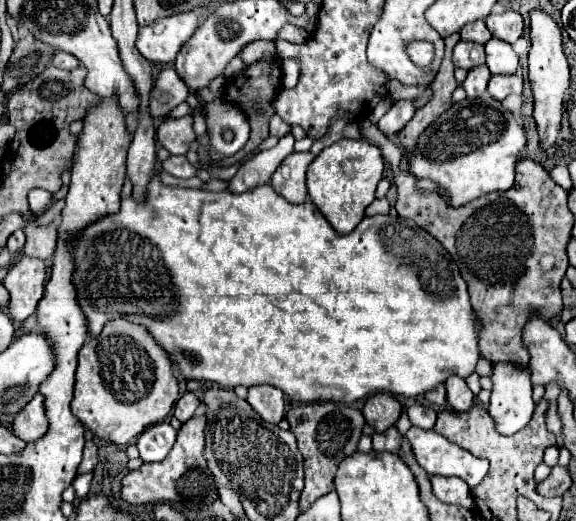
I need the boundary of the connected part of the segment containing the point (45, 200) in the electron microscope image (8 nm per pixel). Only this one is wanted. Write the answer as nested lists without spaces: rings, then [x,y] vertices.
[[[34,188],[34,190],[28,194],[30,210],[32,210],[32,212],[36,212],[36,216],[44,214],[44,210],[48,210],[48,206],[50,206],[50,198],[52,198],[52,194],[50,194],[50,192],[40,190],[40,188]]]

